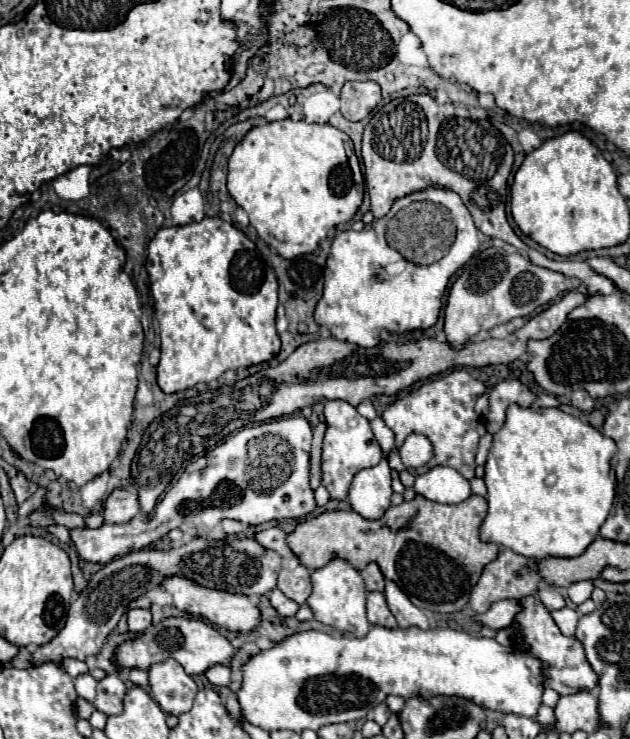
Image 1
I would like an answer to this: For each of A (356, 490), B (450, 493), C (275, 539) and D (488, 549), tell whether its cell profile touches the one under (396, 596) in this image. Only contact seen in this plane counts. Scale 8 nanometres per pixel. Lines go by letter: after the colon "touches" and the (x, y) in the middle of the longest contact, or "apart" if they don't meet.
A: apart
B: apart
C: apart
D: touches (403, 591)

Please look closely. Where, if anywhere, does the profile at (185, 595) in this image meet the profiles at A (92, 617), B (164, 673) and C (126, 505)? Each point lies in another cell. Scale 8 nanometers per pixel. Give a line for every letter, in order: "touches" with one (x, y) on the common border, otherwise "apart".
A: touches (205, 586)
B: apart
C: apart

